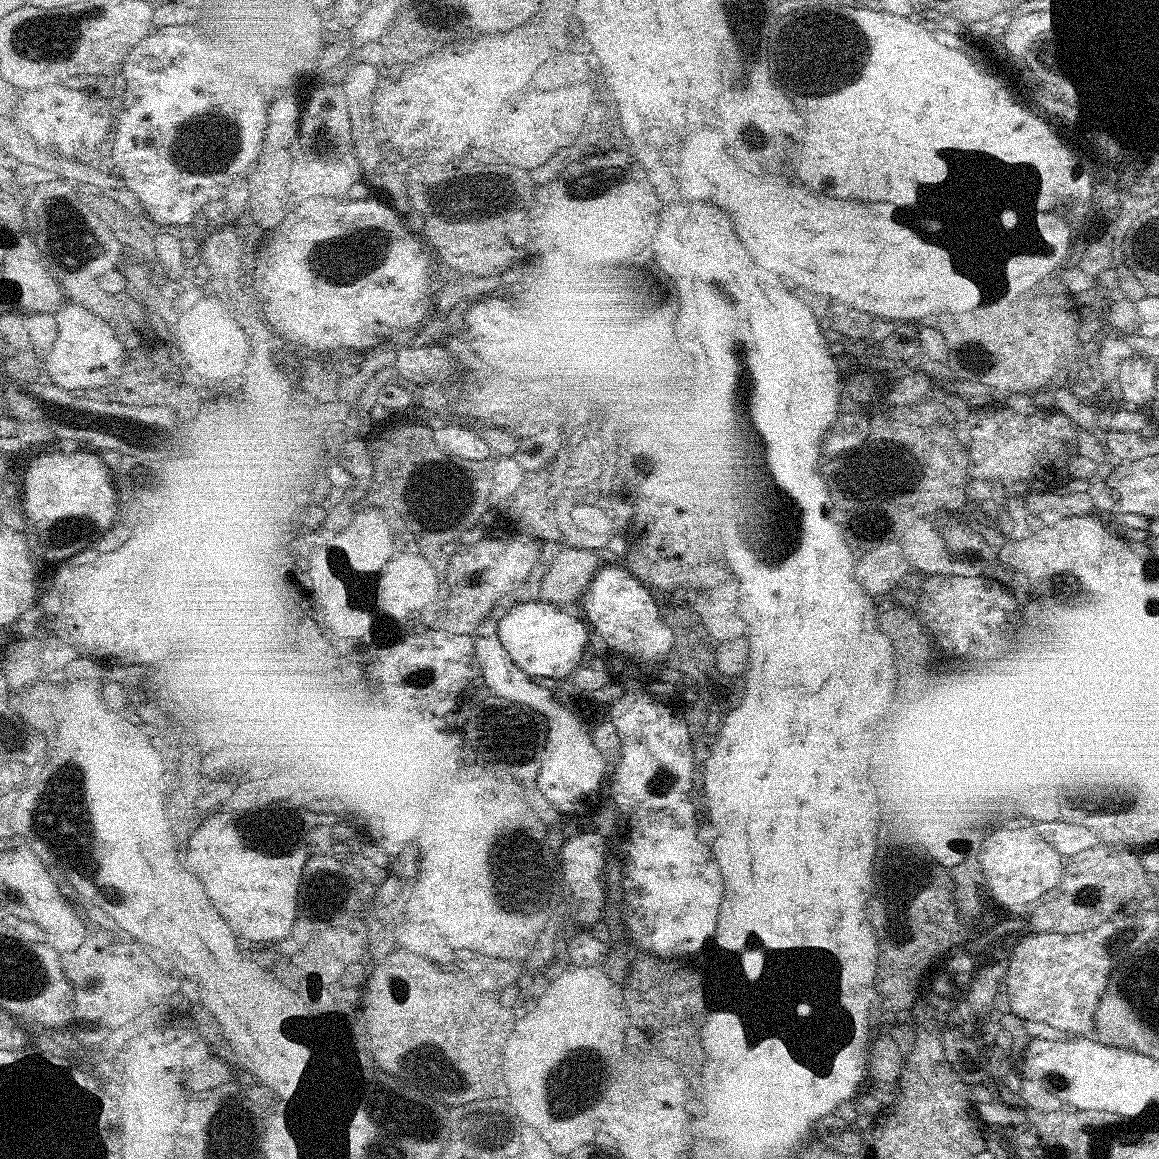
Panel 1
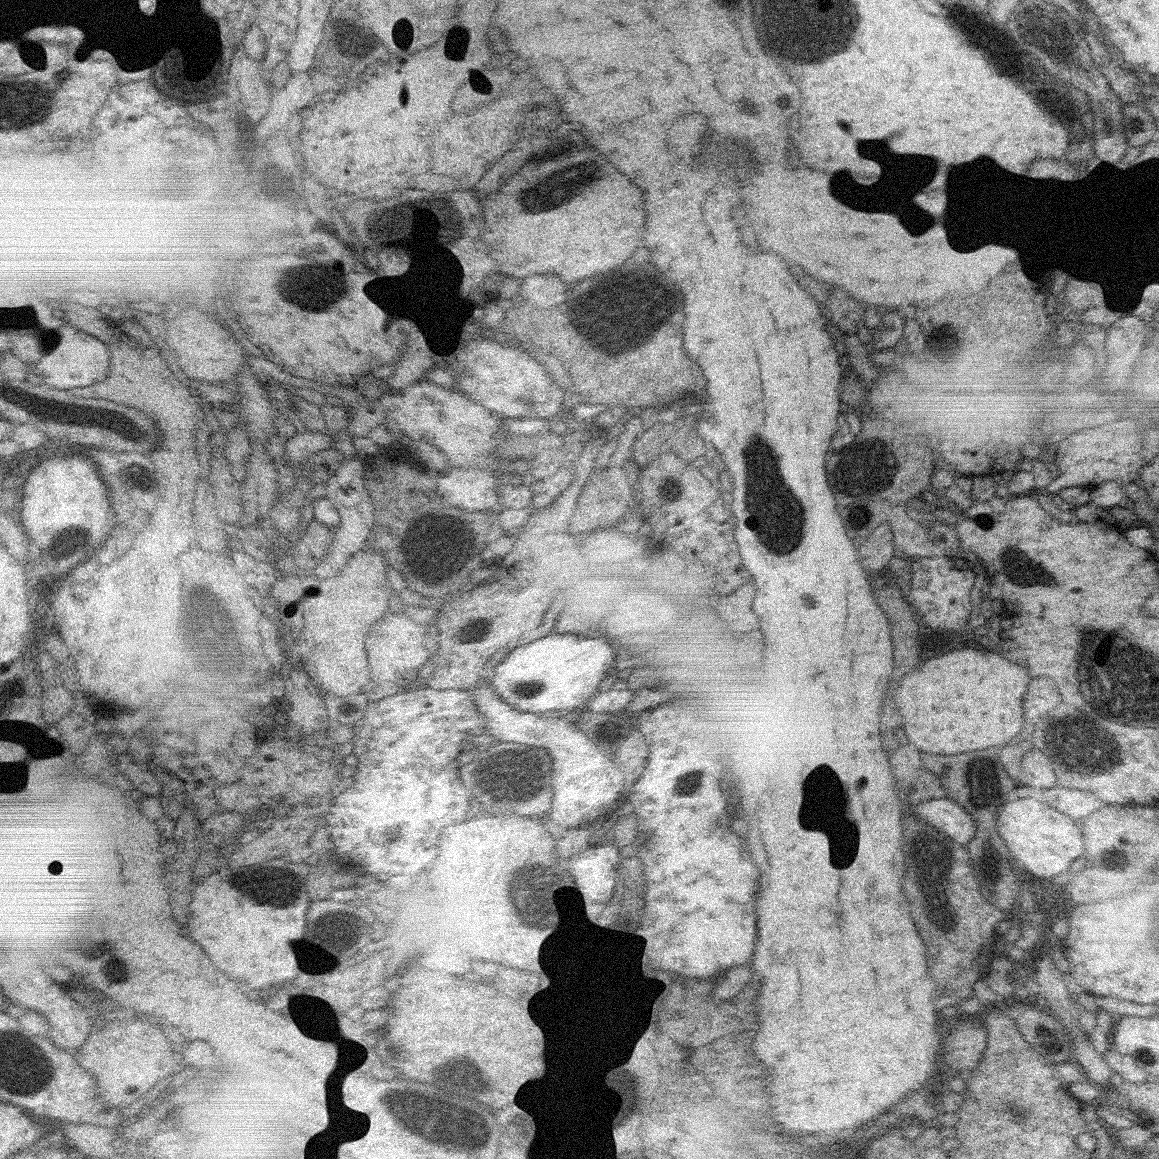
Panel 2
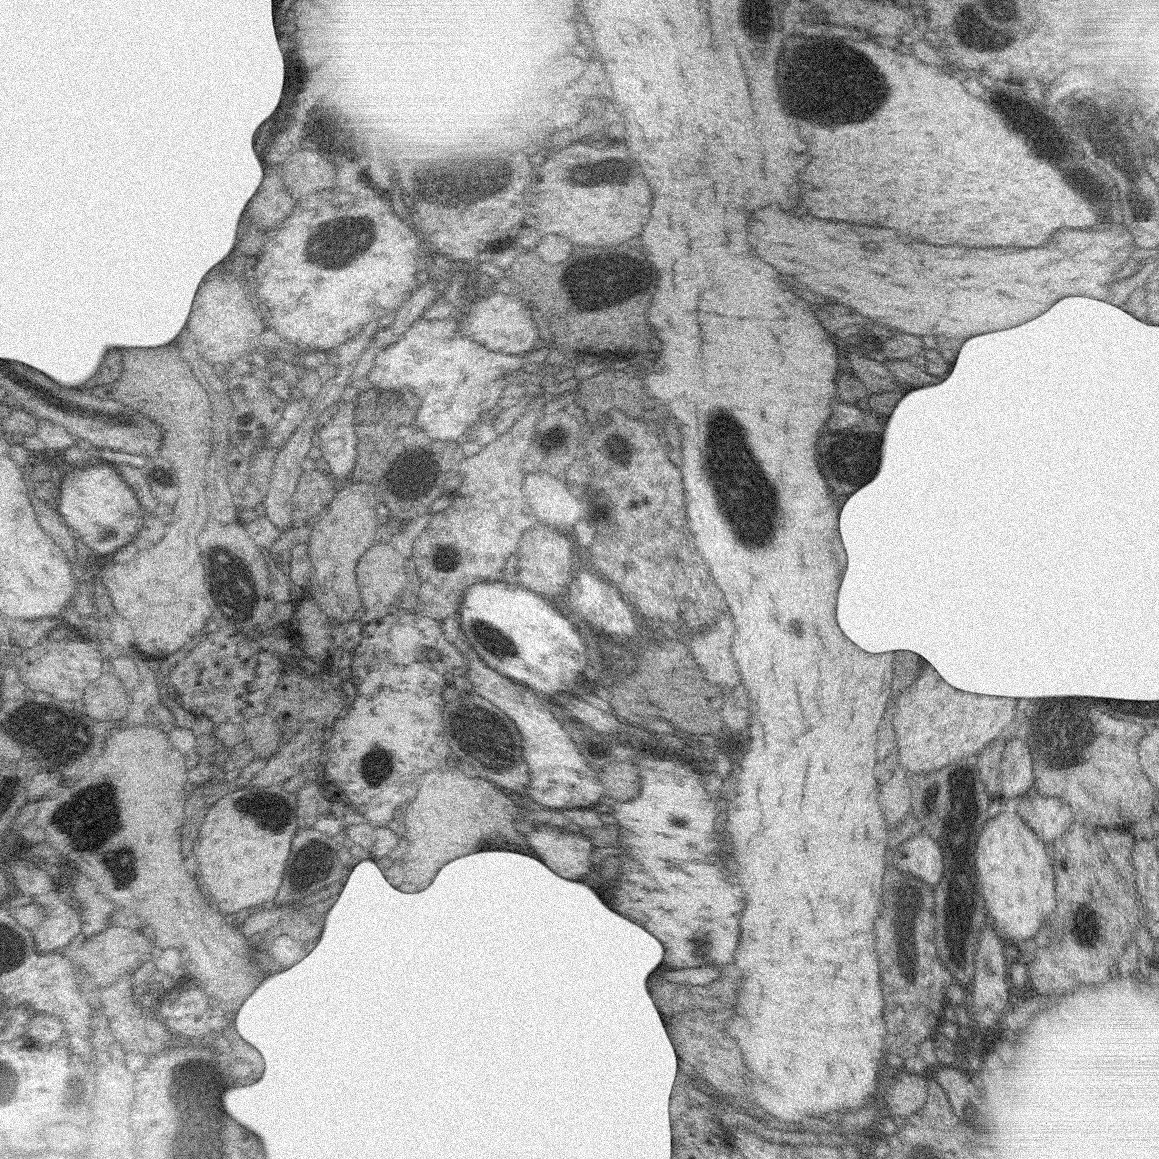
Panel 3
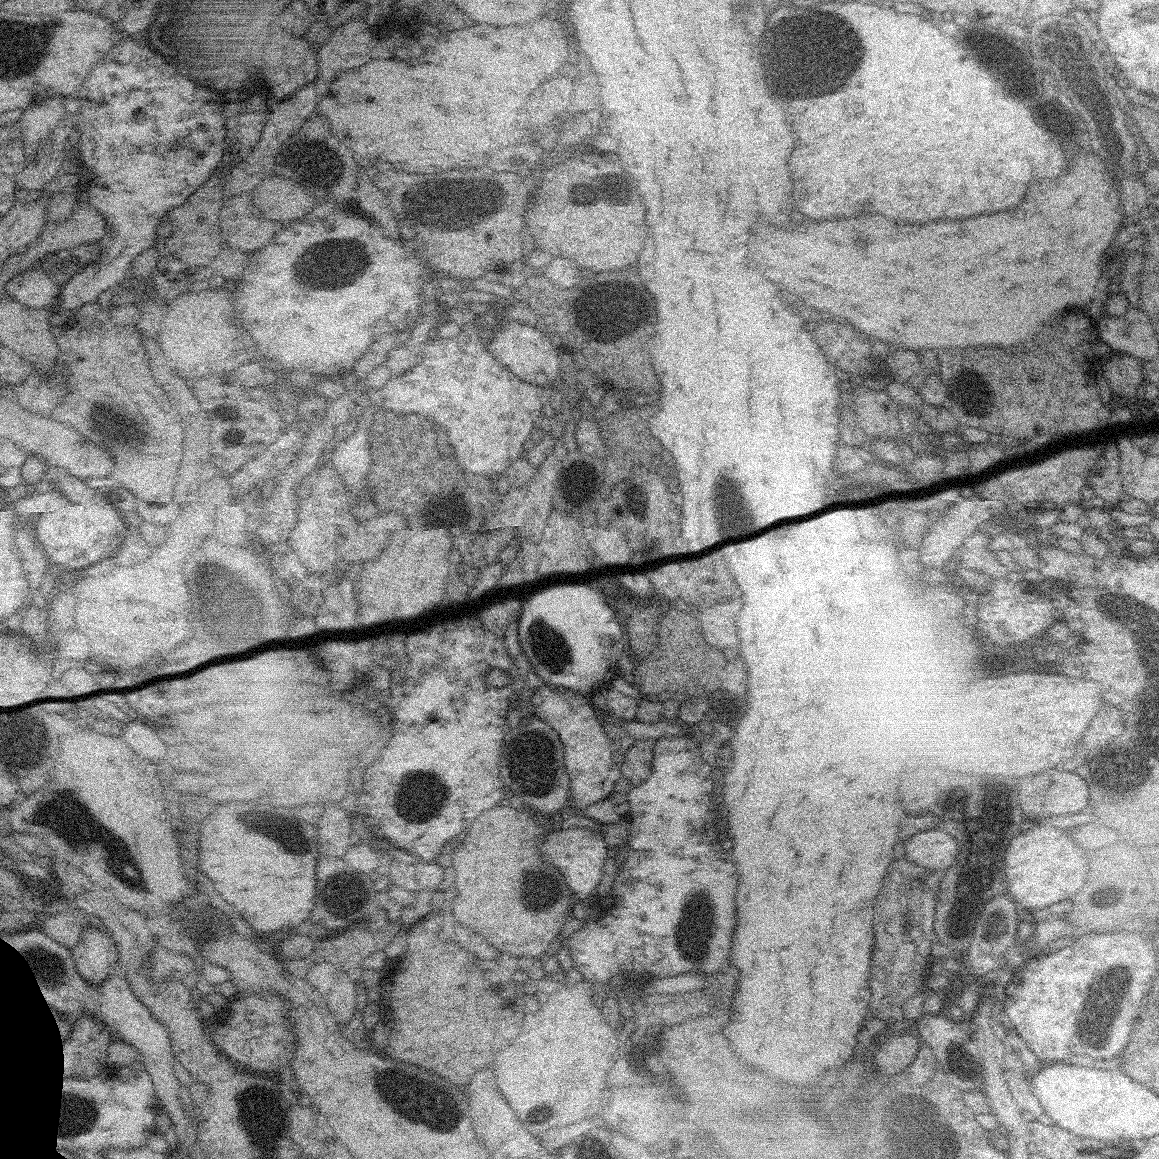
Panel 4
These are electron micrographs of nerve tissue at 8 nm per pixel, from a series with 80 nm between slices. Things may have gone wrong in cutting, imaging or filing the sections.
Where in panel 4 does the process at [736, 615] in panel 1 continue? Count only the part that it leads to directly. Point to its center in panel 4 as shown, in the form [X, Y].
[719, 625]

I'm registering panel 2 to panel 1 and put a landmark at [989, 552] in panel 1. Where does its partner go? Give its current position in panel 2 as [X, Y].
[951, 534]

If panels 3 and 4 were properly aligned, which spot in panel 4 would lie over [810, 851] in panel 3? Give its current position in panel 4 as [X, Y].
[809, 824]

